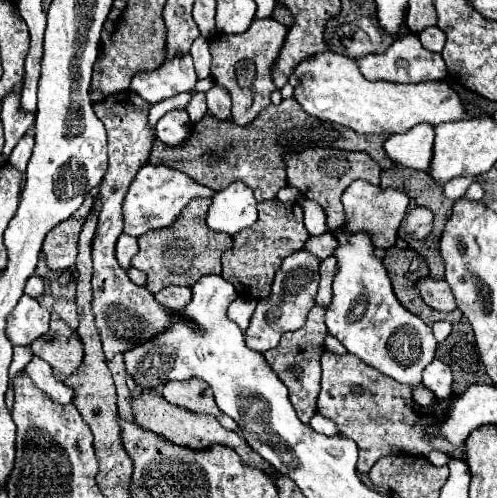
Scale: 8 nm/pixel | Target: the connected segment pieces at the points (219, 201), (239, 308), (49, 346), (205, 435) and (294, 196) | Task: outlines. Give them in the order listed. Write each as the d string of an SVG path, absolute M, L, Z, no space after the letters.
M231 183L227 189L217 191L211 201L207 211L207 225L211 229L237 233L257 221L257 201L243 183Z
M237 297L237 299L229 305L227 317L229 317L233 323L237 323L241 331L245 331L247 325L249 325L251 313L255 311L255 305L257 305L255 299L243 299L243 297Z
M61 319L51 321L49 331L31 343L31 351L45 359L51 365L55 377L63 381L81 365L83 357L83 345L77 333L73 333Z
M143 391L139 399L133 401L133 411L135 411L135 421L149 429L149 431L155 431L159 435L163 435L165 439L177 443L177 445L183 445L183 447L191 447L193 451L205 451L213 445L225 445L225 447L231 447L245 465L251 465L255 469L263 469L269 477L275 479L273 475L273 467L263 461L263 457L259 457L249 445L247 441L239 435L239 433L233 433L233 431L227 431L219 425L219 421L215 421L215 417L209 417L209 415L195 415L187 409L181 409L181 407L175 407L175 405L169 405L167 401L163 401L163 397L155 391Z
M286 185L277 193L277 199L282 203L296 203L301 197L300 191L291 185Z

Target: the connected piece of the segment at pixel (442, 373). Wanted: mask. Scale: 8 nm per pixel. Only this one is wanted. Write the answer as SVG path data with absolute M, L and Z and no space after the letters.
M435 359L423 371L423 385L427 389L431 389L437 395L437 399L441 399L441 401L449 401L451 399L451 395L453 395L451 383L453 383L451 369L443 361L439 361L439 359Z

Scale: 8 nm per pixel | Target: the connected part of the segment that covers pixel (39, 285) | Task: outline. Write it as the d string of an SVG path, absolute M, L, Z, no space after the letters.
M29 277L27 285L25 285L25 295L37 299L43 293L43 289L45 289L43 285L45 285L45 281L41 277Z

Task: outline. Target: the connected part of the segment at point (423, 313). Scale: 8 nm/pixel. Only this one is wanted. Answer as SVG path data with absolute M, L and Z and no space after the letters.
M395 245L385 251L383 265L389 271L389 277L393 281L393 291L397 295L397 299L401 301L401 305L405 309L409 309L411 313L419 315L429 327L441 319L449 321L449 323L457 323L461 319L459 309L455 309L451 313L439 313L439 311L431 309L429 305L425 305L423 299L419 297L417 283L423 277L429 277L429 267L421 255L417 255L411 249L399 249Z

